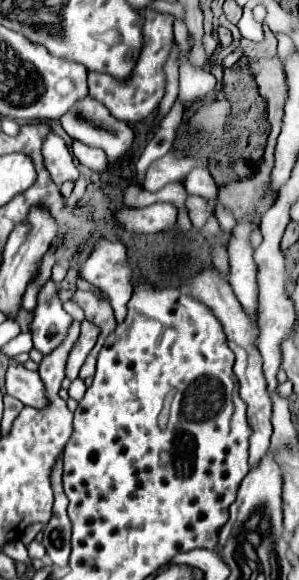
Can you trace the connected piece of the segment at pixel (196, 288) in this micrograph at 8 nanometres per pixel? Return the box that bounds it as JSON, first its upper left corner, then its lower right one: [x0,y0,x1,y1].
[189,269,273,467]

